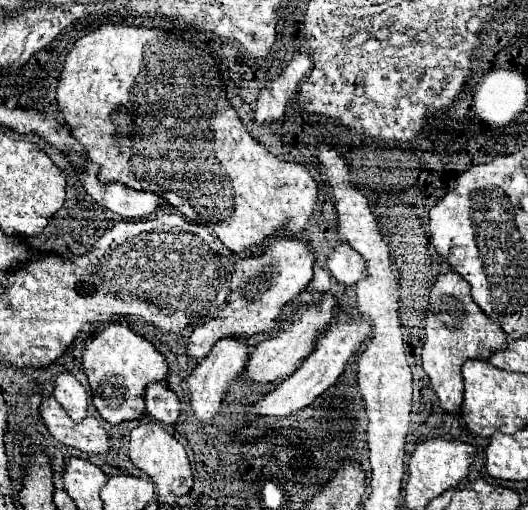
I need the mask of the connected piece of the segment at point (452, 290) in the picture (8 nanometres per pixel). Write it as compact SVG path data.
M448 272L440 274L432 296L430 296L430 310L426 310L426 344L422 348L422 370L426 372L436 400L440 408L448 414L458 416L460 404L464 396L462 386L462 364L466 360L488 360L488 354L500 352L506 348L506 334L498 328L494 320L490 320L480 306L470 296L470 286L460 274Z

